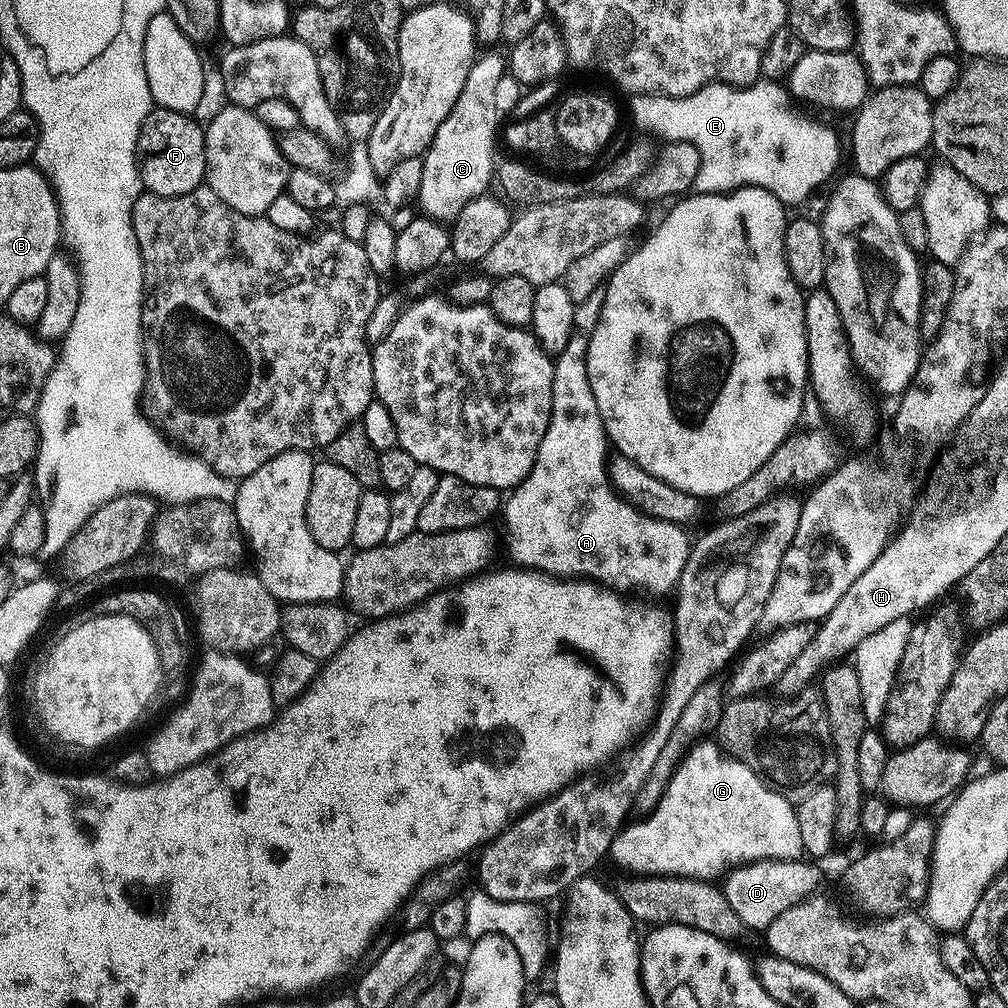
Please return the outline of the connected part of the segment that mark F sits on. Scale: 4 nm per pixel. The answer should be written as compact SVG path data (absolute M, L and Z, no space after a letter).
M159 106L146 114L140 127L136 151L143 187L159 196L177 196L201 187L204 171L204 128L187 112Z

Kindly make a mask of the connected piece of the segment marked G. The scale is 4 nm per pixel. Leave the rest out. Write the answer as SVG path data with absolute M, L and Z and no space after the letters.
M697 742L688 749L687 755L677 765L672 779L664 788L664 793L662 793L660 801L657 802L655 808L647 813L648 820L640 820L637 824L629 823L627 826L621 828L620 832L614 838L610 853L611 859L614 858L622 867L629 868L629 873L655 874L659 877L692 877L693 880L711 881L713 878L716 878L712 876L717 876L717 878L723 877L733 866L740 866L745 862L755 862L758 860L795 860L804 852L802 838L798 838L798 818L796 817L796 809L793 801L788 801L784 797L787 795L781 794L777 789L769 788L763 780L758 779L753 774L749 765L725 755L719 743L704 743Z

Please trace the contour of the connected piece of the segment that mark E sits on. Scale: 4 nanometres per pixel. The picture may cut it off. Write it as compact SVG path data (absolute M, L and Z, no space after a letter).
M761 78L747 86L713 82L689 96L636 94L631 100L632 120L642 131L696 147L700 169L694 188L700 194L761 188L791 206L802 203L819 184L826 183L840 164L835 130L795 112L787 87L775 80Z

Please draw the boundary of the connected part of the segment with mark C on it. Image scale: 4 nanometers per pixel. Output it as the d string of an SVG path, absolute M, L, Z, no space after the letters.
M503 55L483 56L473 60L470 74L466 74L466 86L462 86L462 94L458 94L458 102L454 102L454 110L450 110L446 122L438 126L438 134L434 134L432 144L422 157L424 165L418 204L424 207L423 215L433 220L451 221L460 213L462 206L466 206L466 202L485 195L494 180L492 147L495 146L496 140L498 144L498 128L496 132L498 113L494 106L494 86L498 86L498 78L506 75L506 60Z

